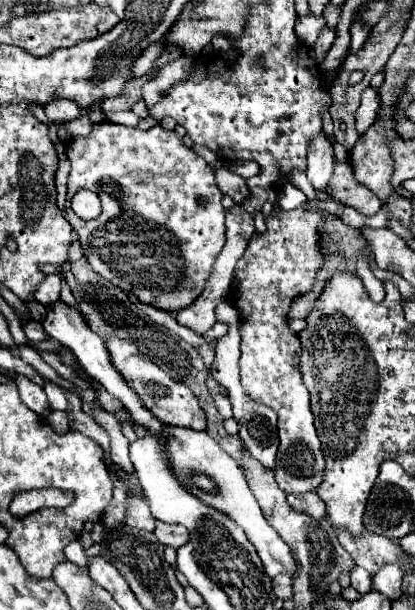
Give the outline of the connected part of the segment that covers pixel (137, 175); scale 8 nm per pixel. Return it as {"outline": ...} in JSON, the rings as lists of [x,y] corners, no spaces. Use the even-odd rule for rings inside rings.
{"outline":[[[99,122],[99,124],[93,126],[93,132],[89,136],[85,136],[85,138],[77,136],[77,138],[71,138],[67,142],[67,158],[71,160],[71,174],[69,174],[69,182],[67,182],[65,218],[69,220],[71,228],[79,234],[83,256],[89,260],[93,270],[99,272],[105,280],[109,280],[117,288],[121,288],[123,292],[135,294],[141,304],[165,310],[169,314],[177,314],[185,306],[191,306],[197,300],[197,294],[201,294],[201,290],[205,290],[205,282],[209,282],[209,278],[211,278],[213,262],[217,262],[217,254],[221,252],[221,248],[225,244],[225,210],[223,210],[223,204],[221,204],[223,194],[217,190],[213,168],[201,156],[197,156],[191,148],[187,148],[183,144],[183,140],[177,136],[175,130],[163,130],[159,124],[153,126],[151,130],[139,130],[139,128],[127,128],[127,126],[121,126],[121,124],[113,124],[113,122]],[[83,188],[95,192],[101,198],[101,204],[103,204],[103,212],[95,220],[89,220],[89,222],[81,220],[71,210],[71,198],[75,196],[77,190],[83,190]],[[199,198],[205,198],[207,206],[199,206]]]}

